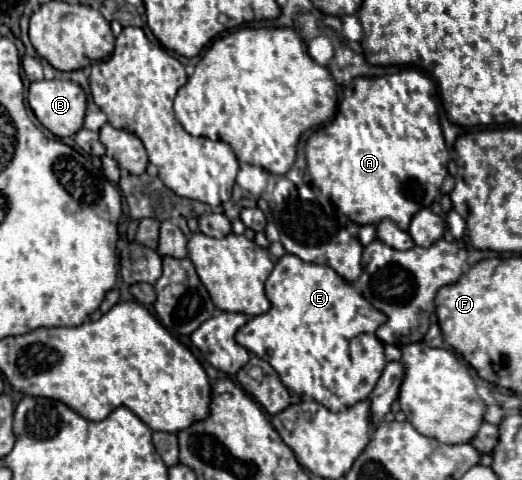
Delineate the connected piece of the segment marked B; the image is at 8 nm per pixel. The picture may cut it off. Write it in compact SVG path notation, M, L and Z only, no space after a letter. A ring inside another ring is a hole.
M42 79L30 83L28 89L28 105L34 111L36 119L56 137L72 137L82 129L84 123L84 113L86 113L86 95L80 85L72 81L62 81L62 79Z

